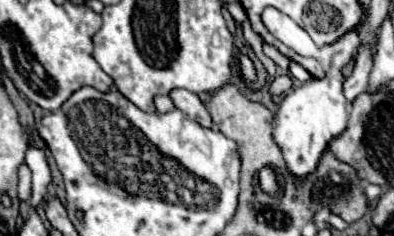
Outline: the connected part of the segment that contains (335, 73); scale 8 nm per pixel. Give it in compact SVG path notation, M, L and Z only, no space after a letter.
M352 31L352 33L346 33L342 39L338 39L336 43L318 49L316 59L322 63L326 77L312 79L312 81L300 85L298 89L290 91L284 97L284 101L280 103L272 137L274 137L274 143L282 149L288 171L298 181L304 181L310 173L314 173L314 169L318 167L318 161L322 159L330 141L346 129L348 111L346 111L346 99L342 95L344 79L340 75L340 69L352 59L358 45L360 45L360 37L356 31Z

